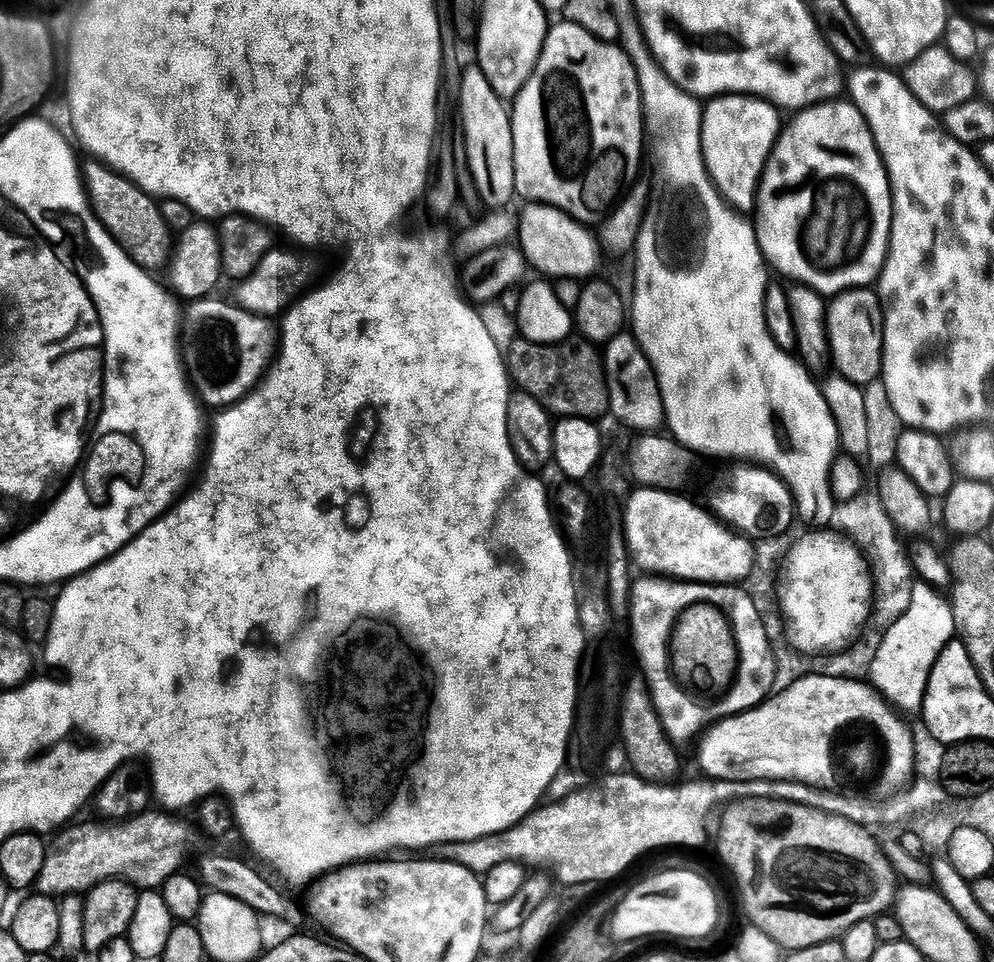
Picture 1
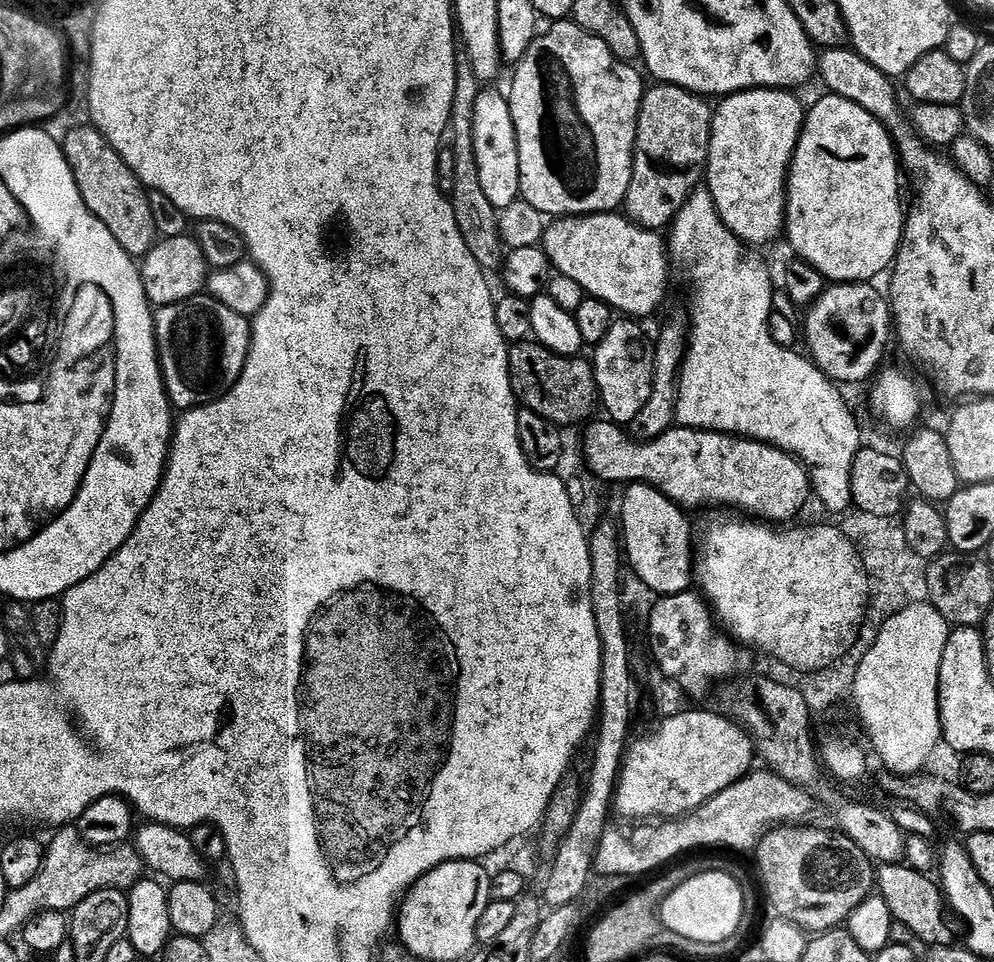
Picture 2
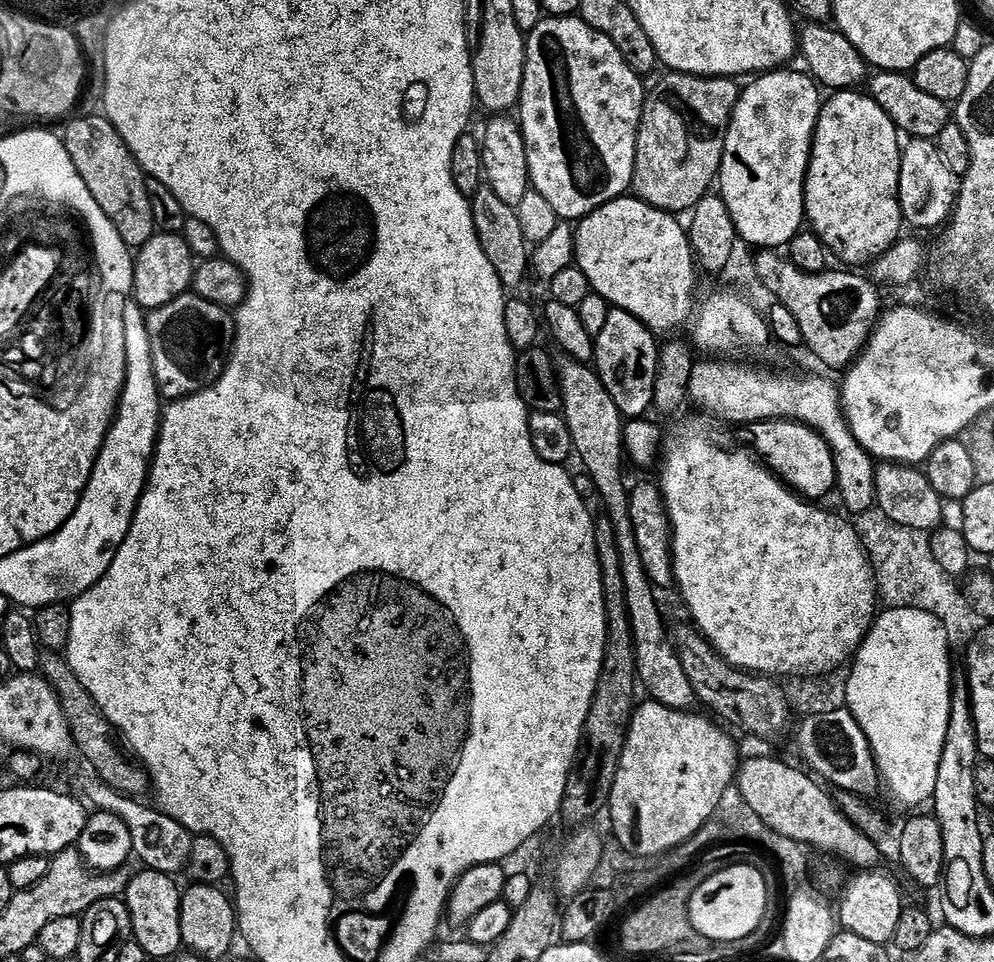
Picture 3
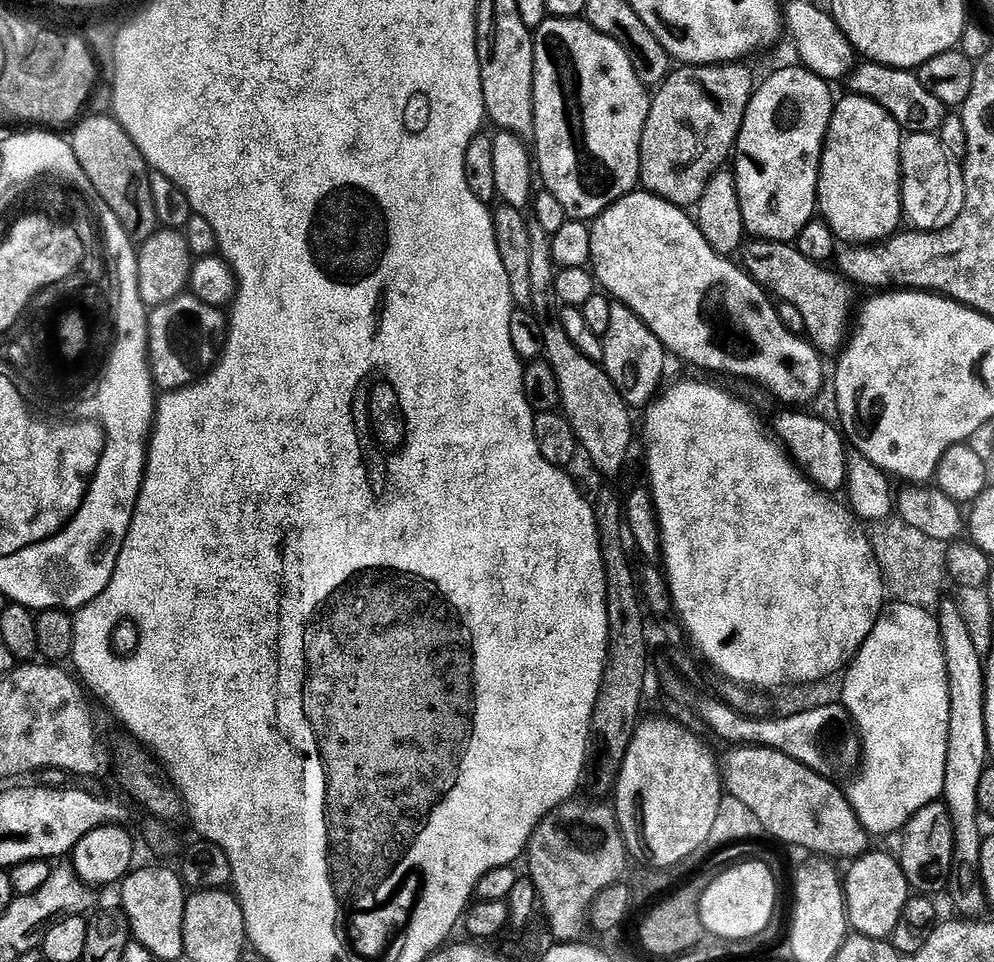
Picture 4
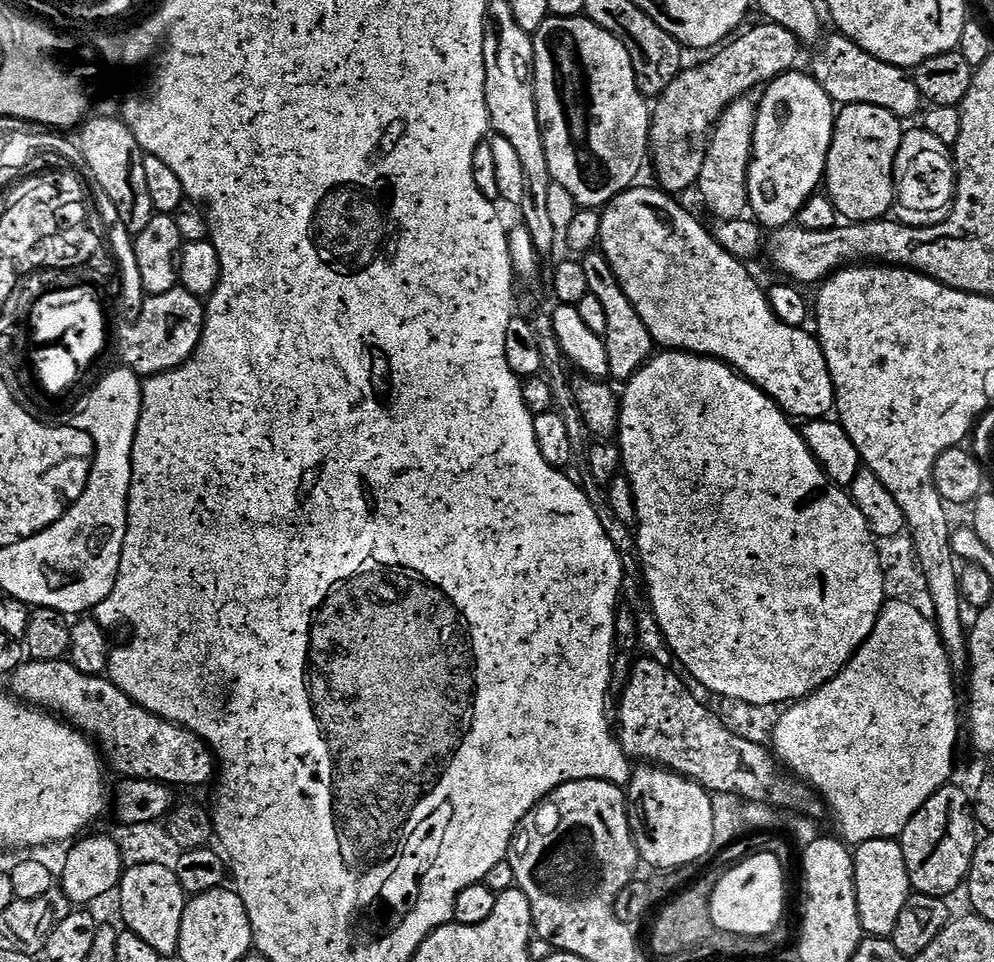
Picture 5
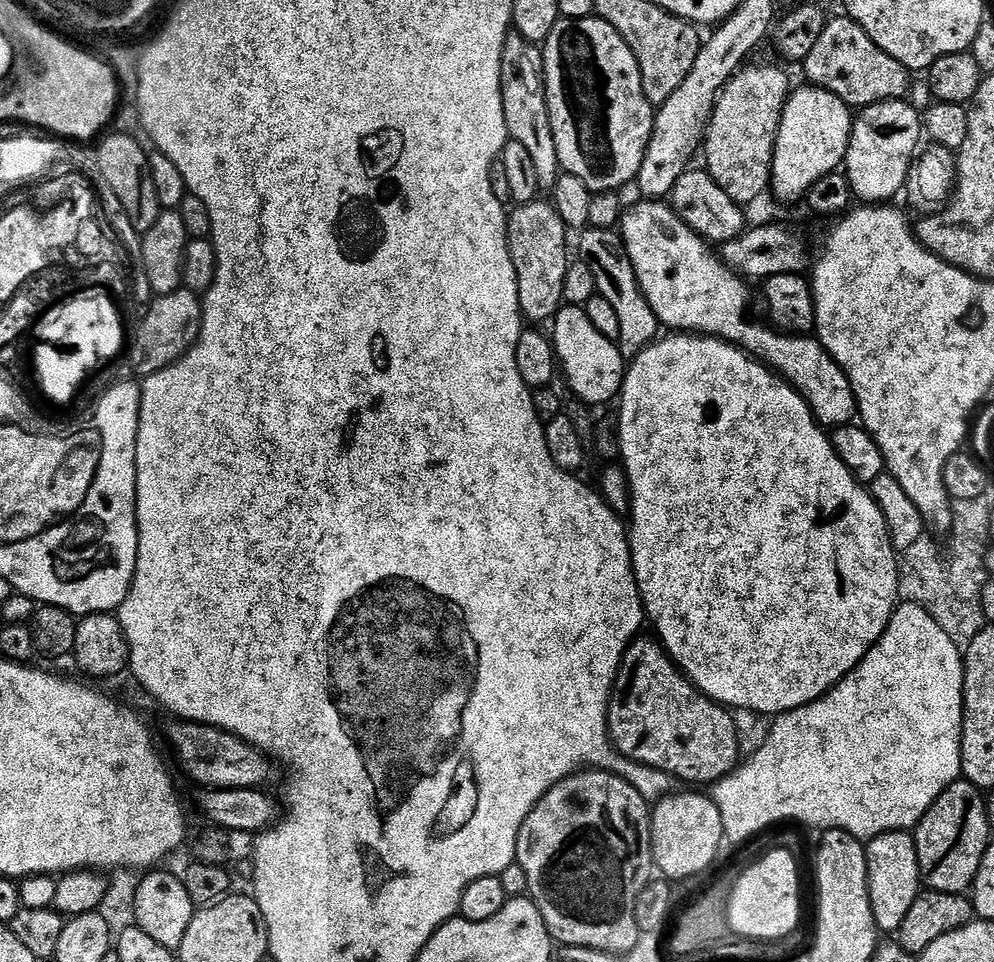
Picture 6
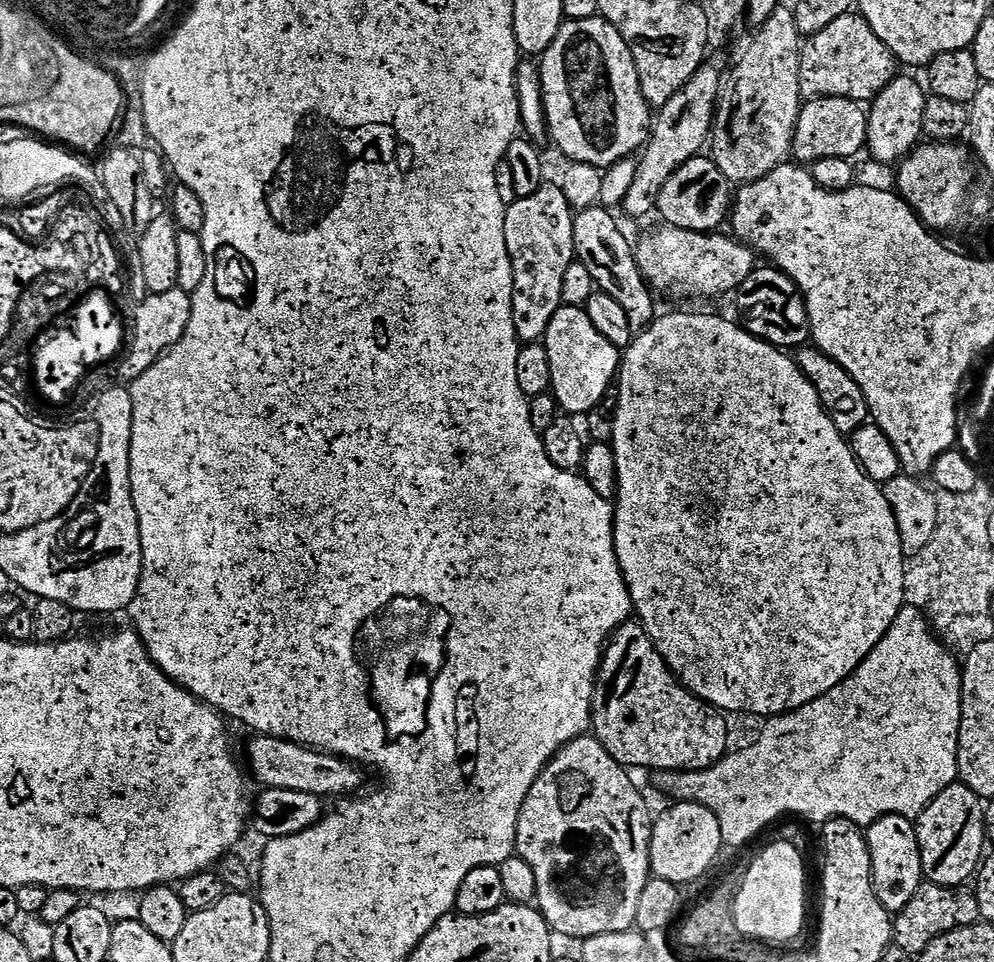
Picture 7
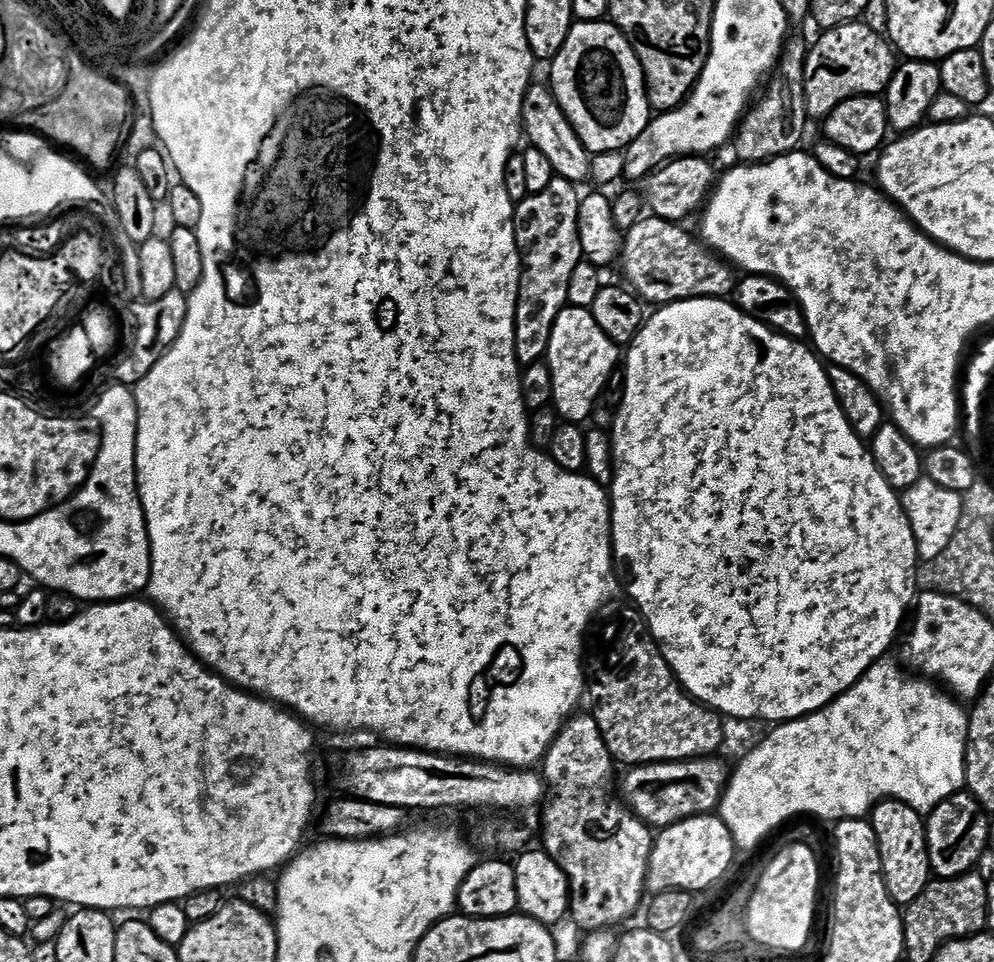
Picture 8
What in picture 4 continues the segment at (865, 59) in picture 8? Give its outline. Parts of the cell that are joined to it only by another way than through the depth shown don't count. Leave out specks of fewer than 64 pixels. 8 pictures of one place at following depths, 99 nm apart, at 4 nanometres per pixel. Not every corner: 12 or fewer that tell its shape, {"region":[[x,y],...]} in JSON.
{"region":[[860,62],[847,91],[905,133],[935,133],[946,109],[919,75]]}

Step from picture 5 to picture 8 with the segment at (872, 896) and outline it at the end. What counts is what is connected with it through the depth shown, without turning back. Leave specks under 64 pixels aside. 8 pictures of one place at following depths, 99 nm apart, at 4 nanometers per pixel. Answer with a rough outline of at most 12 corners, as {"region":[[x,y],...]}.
{"region":[[883,800],[870,819],[886,890],[912,904],[932,872],[925,817]]}

